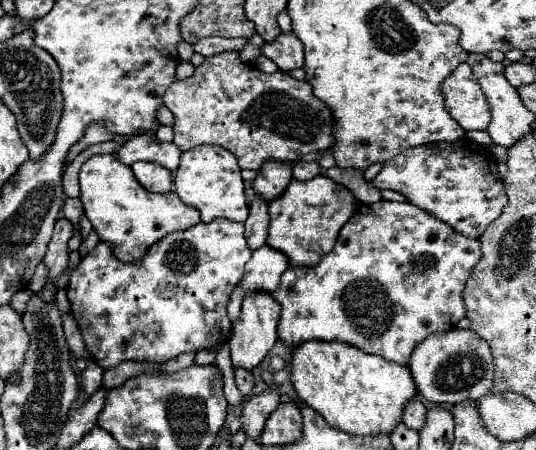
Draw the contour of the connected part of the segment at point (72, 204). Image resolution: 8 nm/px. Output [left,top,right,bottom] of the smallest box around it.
[64,198,84,224]

